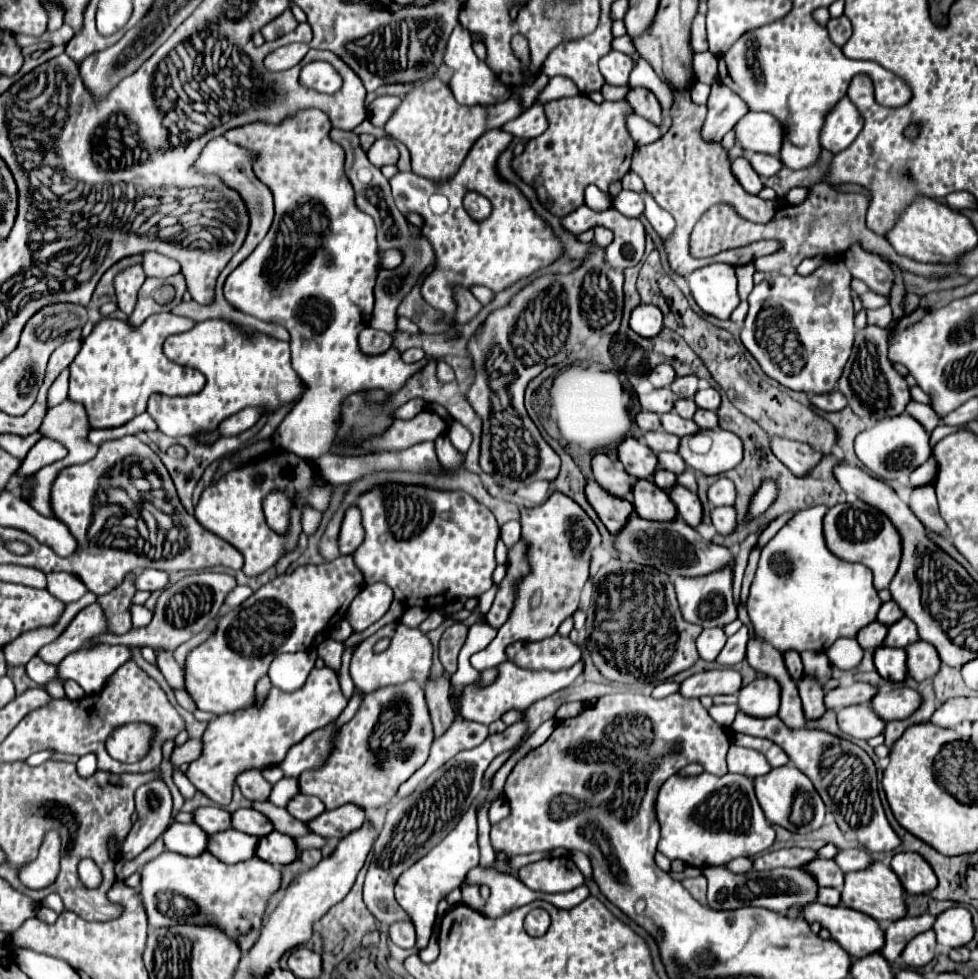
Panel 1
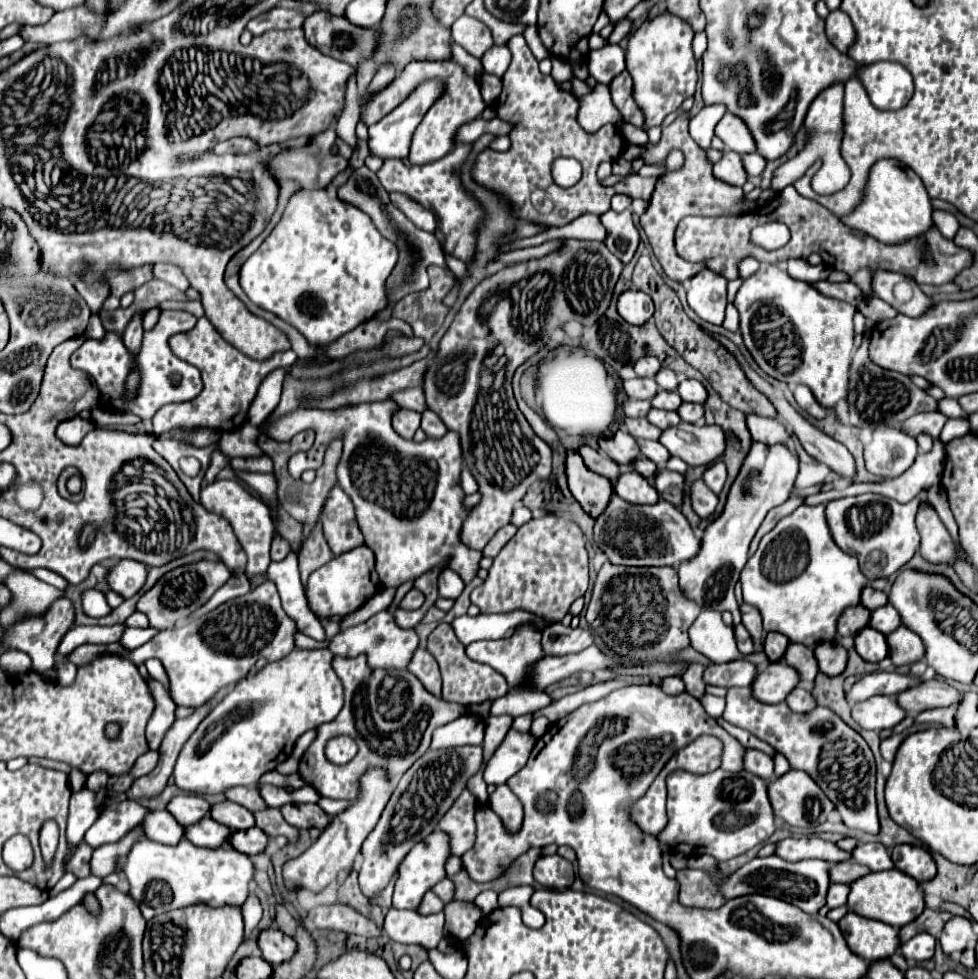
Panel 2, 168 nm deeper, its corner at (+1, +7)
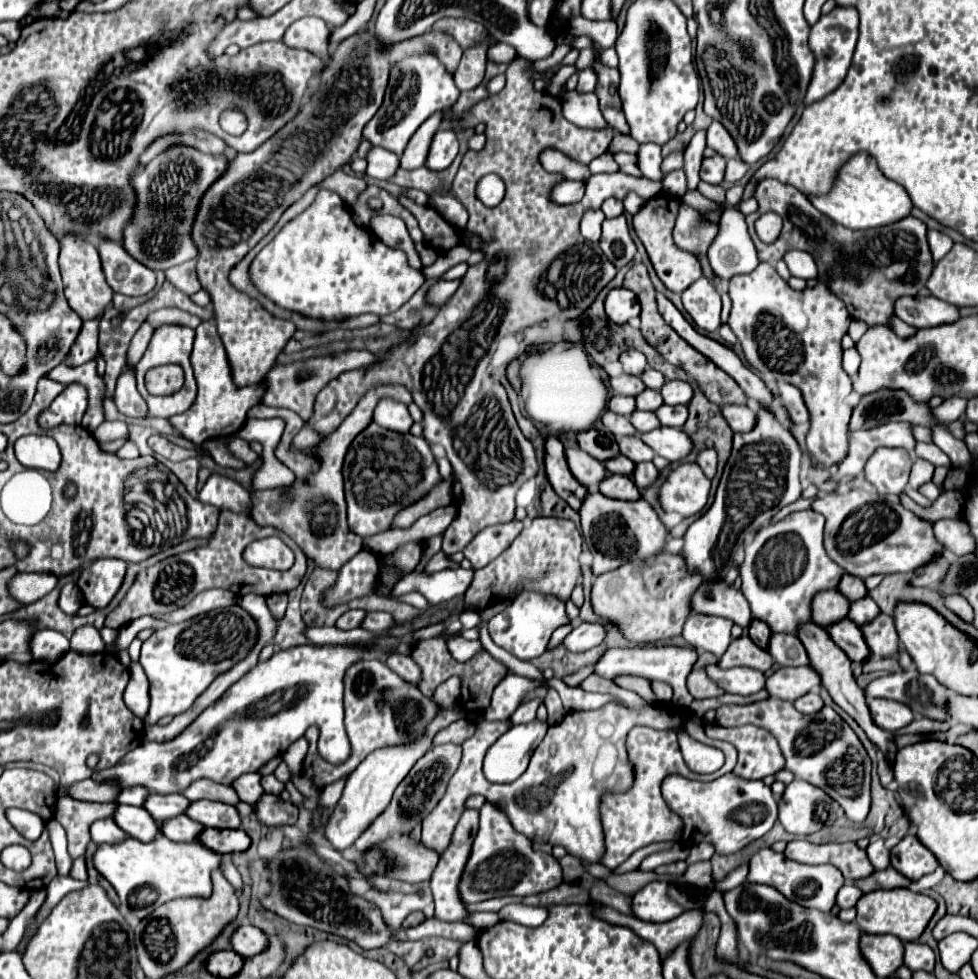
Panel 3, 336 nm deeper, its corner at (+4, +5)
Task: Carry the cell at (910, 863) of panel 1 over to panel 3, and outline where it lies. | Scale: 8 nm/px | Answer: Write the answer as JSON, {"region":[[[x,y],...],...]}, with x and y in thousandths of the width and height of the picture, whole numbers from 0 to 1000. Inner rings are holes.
{"region":[[[933,852],[922,856],[912,866],[912,887],[930,899],[941,899],[945,893],[955,891],[959,885],[957,874]]]}

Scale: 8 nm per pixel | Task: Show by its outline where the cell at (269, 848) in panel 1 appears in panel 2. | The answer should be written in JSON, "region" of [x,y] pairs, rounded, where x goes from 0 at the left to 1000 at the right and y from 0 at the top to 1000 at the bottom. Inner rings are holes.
{"region":[[[261,844],[251,850],[240,850],[236,864],[253,874],[261,874],[261,872],[267,872],[273,866],[273,862],[275,862],[275,854]]]}

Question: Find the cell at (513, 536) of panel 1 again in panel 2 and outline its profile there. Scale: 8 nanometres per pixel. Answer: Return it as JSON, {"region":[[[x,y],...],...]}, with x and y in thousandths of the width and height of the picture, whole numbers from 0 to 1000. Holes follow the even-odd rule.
{"region":[[[529,517],[527,521],[525,521],[525,527],[522,527],[522,535],[525,537],[535,537],[539,531],[543,529],[543,523],[537,519],[537,517]]]}

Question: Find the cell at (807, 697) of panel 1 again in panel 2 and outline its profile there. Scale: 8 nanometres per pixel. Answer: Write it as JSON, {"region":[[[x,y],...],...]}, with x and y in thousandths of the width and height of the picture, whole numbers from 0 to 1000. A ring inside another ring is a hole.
{"region":[[[809,656],[803,666],[803,676],[815,684],[819,697],[833,697],[833,691],[837,688],[837,680],[829,662]]]}

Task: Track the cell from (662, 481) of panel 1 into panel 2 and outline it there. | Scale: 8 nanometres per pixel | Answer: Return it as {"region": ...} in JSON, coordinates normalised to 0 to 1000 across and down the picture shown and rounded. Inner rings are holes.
{"region":[[[662,468],[649,470],[649,472],[647,472],[647,478],[649,478],[655,486],[660,486],[662,490],[668,490],[668,488],[672,486],[672,474],[666,472],[666,470],[662,470]]]}

